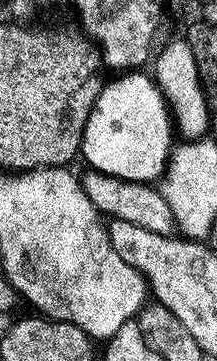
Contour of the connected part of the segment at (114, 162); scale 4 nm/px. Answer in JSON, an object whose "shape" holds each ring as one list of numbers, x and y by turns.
{"shape":[[142,71,127,72,119,76,122,77,119,81,111,85,109,82,103,88,88,119,80,154,81,160,86,160,93,172,103,173,105,177,114,177,118,181,135,181,137,185,163,180,176,138,176,126,166,97,157,80,144,74]]}

